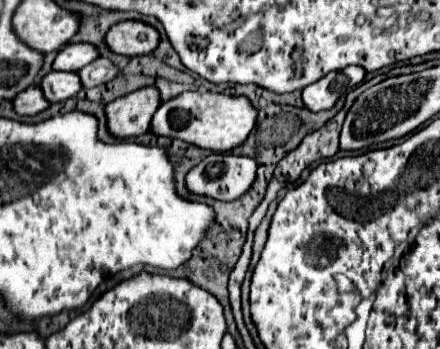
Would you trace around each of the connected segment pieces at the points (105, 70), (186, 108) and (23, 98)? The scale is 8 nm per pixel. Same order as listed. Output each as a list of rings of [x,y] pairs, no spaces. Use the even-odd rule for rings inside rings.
[[[98,58],[96,62],[90,62],[82,70],[78,70],[78,76],[80,76],[82,88],[94,88],[94,86],[100,86],[100,84],[110,82],[112,78],[118,76],[118,72],[120,70],[110,60]]]
[[[184,92],[168,102],[162,102],[152,118],[150,132],[156,136],[178,138],[198,148],[226,152],[240,146],[256,124],[256,110],[244,96],[228,96],[218,92]]]
[[[30,86],[28,90],[22,90],[12,100],[12,104],[14,104],[14,110],[20,116],[34,116],[34,114],[38,114],[38,112],[42,112],[42,110],[46,110],[50,106],[38,86]]]

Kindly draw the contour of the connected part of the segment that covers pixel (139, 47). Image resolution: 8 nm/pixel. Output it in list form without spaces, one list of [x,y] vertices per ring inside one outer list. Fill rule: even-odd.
[[[118,22],[106,34],[106,44],[114,54],[142,56],[150,54],[160,42],[158,32],[144,22]]]

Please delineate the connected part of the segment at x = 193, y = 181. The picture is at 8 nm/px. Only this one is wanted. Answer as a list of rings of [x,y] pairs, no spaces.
[[[210,154],[186,174],[186,188],[196,196],[238,200],[256,180],[256,162],[246,156]]]

